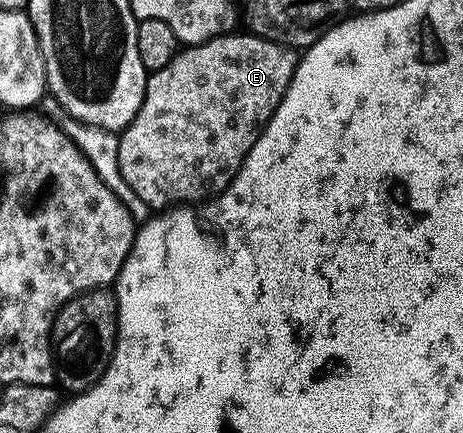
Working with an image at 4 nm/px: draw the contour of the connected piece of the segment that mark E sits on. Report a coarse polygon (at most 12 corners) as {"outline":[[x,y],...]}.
{"outline":[[252,33],[145,80],[119,173],[154,212],[224,193],[299,58]]}

